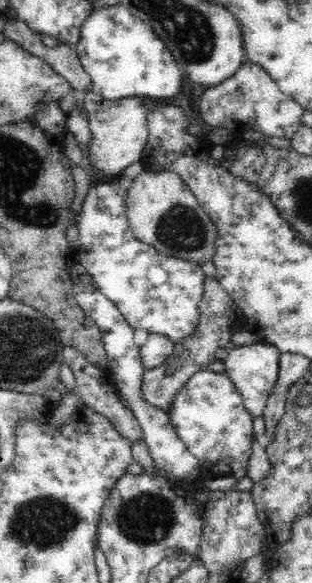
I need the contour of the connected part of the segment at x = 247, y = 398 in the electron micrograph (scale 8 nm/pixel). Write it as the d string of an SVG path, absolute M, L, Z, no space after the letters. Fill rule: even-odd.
M259 342L250 346L235 347L228 351L229 356L223 361L224 372L229 375L244 400L245 408L254 418L264 414L266 402L270 397L278 379L280 369L279 350L267 342Z

